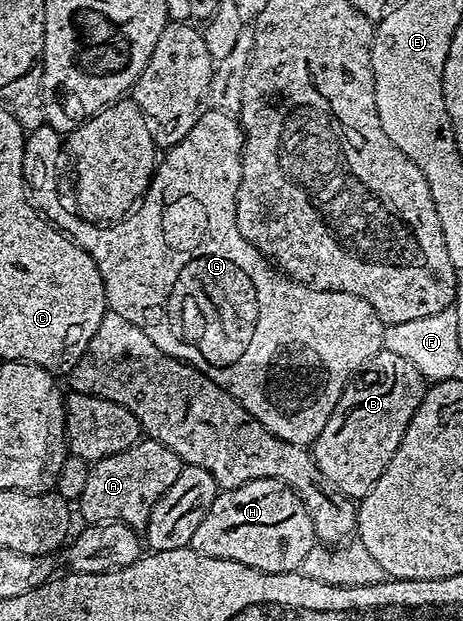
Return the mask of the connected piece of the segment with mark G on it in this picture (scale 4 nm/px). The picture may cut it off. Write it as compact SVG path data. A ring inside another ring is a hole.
M208 108L193 124L193 132L185 136L178 146L170 147L167 154L162 155L161 161L155 167L155 175L151 178L151 186L147 189L147 195L142 202L120 222L110 224L96 224L86 222L79 217L74 209L63 207L59 199L59 149L64 149L65 142L51 124L45 124L41 128L30 131L23 140L23 182L27 186L27 192L36 210L49 222L54 222L58 230L63 231L67 237L75 241L78 246L89 256L93 256L93 264L97 264L97 272L101 272L101 280L105 284L105 296L110 313L117 316L125 316L129 324L137 324L161 352L165 352L170 358L177 358L181 362L192 366L194 370L200 370L213 384L217 384L230 398L240 402L255 419L262 424L273 436L285 440L294 446L310 447L315 437L325 428L329 416L333 416L333 408L337 408L337 400L347 383L366 366L369 359L377 356L383 349L384 322L379 319L377 312L361 296L349 296L349 292L325 292L317 290L313 286L303 286L280 272L245 236L241 236L241 228L237 228L237 188L241 184L241 164L243 163L243 127L239 125L236 115L226 114L214 108Z

